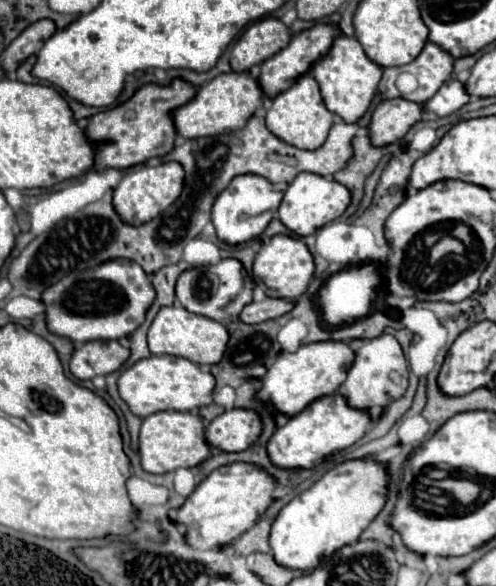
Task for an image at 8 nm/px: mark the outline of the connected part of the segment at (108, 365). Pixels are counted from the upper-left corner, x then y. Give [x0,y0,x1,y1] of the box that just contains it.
[70,340,130,380]

